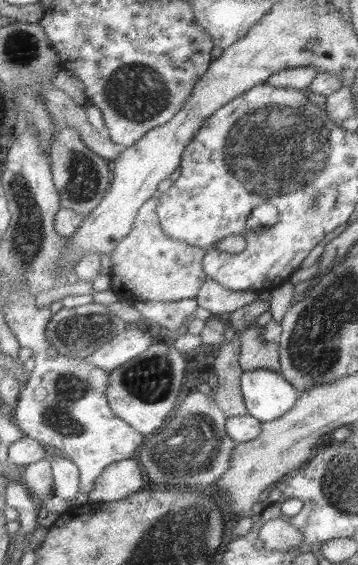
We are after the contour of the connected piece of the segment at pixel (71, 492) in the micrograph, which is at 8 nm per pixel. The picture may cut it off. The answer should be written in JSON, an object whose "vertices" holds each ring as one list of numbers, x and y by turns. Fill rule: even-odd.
{"vertices":[[51,450,47,459,52,462,55,479,54,494,64,499,69,507,73,507,76,495,81,493,81,473,78,464]]}

